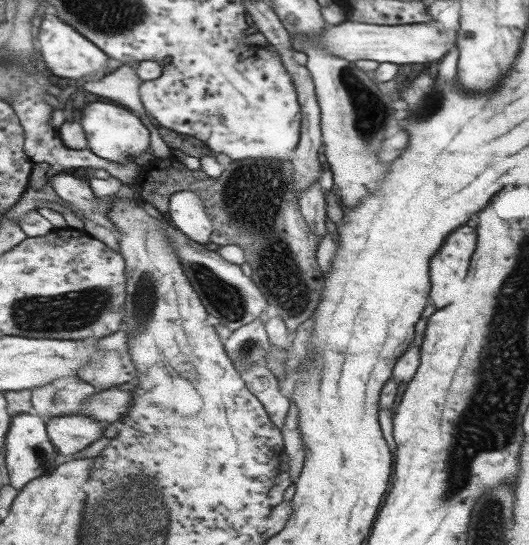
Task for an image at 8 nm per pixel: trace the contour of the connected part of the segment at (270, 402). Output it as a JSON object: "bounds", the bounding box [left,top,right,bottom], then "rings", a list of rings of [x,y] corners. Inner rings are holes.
{"bounds":[243,364,290,426],"rings":[[[258,364],[252,365],[243,377],[247,379],[250,390],[256,394],[256,398],[270,414],[270,420],[276,426],[282,426],[286,421],[286,412],[290,408],[290,399],[282,394],[278,379],[274,375],[269,375],[268,370]]]}

